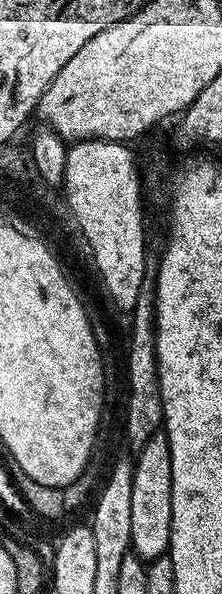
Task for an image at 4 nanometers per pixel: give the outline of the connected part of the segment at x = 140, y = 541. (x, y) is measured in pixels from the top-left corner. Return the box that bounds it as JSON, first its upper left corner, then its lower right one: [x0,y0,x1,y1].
[130,432,172,564]

